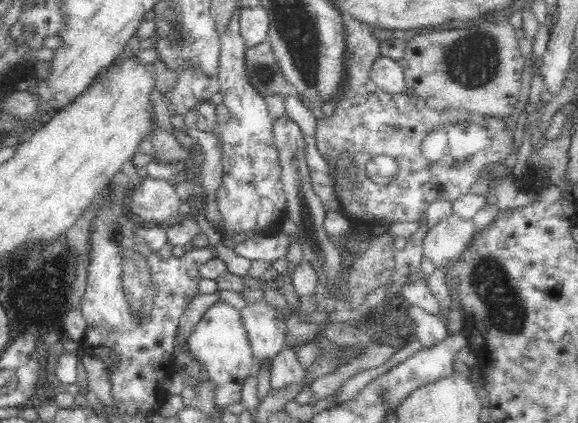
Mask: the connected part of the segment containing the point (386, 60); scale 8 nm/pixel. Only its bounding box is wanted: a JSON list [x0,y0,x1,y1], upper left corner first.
[369,56,406,94]

